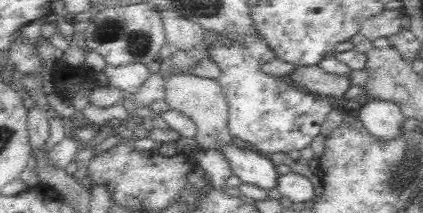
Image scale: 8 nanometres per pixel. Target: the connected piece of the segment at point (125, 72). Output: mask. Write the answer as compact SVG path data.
M138 62L123 65L108 64L100 74L106 80L106 84L125 88L129 93L137 91L139 86L152 77L151 69L147 64Z

